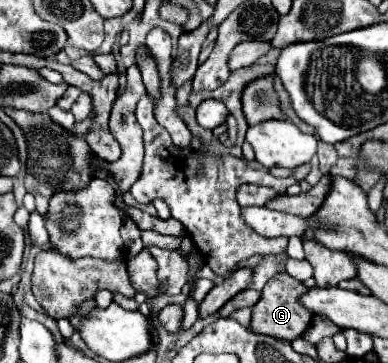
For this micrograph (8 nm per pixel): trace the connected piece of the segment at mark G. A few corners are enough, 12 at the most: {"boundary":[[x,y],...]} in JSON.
{"boundary":[[287,273],[271,277],[251,309],[251,329],[293,341],[313,313],[307,287]]}

